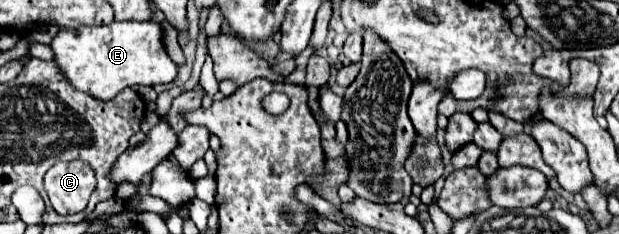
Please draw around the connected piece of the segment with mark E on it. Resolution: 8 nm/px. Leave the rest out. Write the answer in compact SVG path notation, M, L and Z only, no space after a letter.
M152 20L60 28L50 42L50 48L54 52L54 62L66 80L76 90L98 100L114 98L126 86L156 86L156 82L162 84L176 78L176 64L162 46L162 28Z

